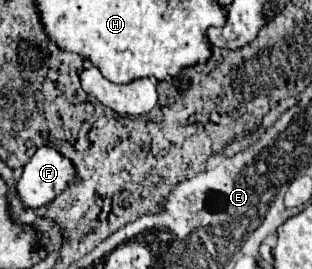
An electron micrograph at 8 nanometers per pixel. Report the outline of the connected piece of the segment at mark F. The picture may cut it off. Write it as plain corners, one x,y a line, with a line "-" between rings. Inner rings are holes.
40,147
18,179
18,193
26,207
44,207
76,177
76,167
54,147

